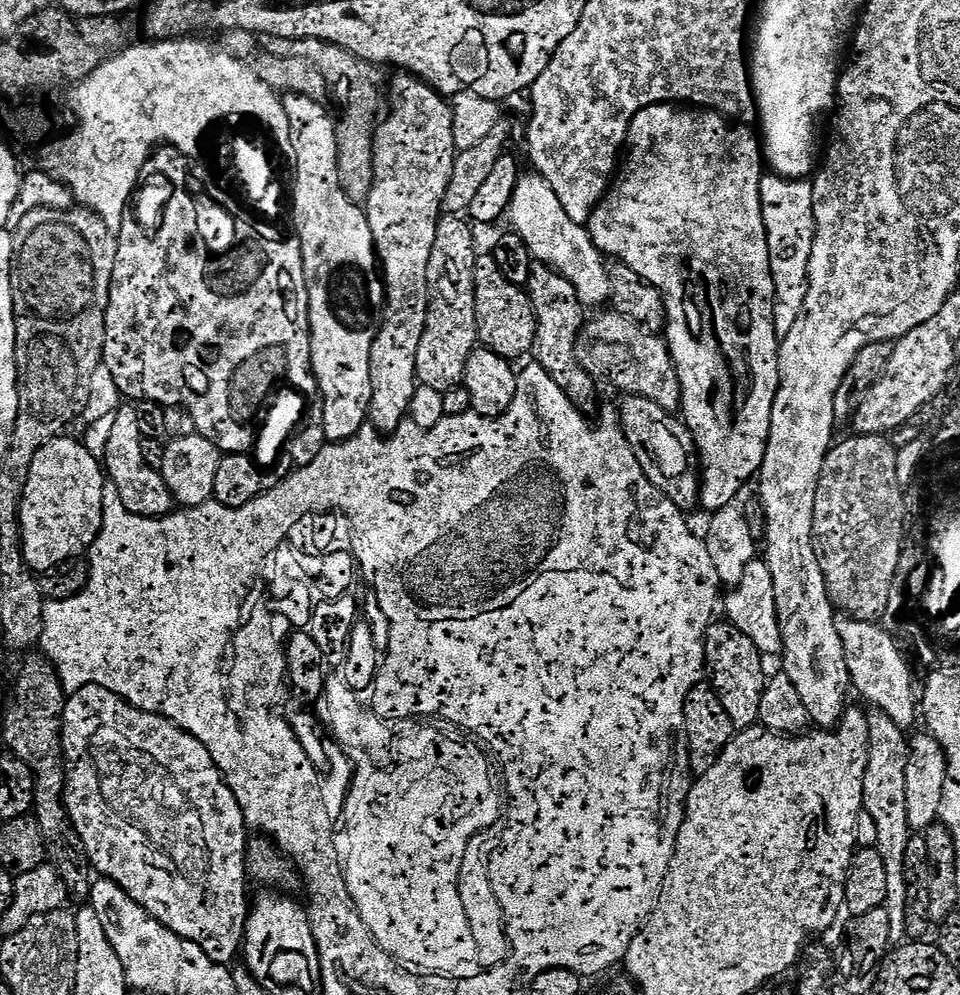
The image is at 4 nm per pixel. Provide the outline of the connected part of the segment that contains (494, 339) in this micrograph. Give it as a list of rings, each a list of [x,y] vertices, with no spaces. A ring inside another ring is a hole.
[[[492,262],[476,265],[476,330],[479,343],[499,356],[529,355],[536,343],[536,315],[527,291],[508,282]]]

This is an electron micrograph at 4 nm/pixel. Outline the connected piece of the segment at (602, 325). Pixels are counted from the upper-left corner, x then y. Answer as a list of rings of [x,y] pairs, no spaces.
[[[620,310],[612,311],[616,312],[601,311],[596,314],[601,316],[596,316],[593,320],[591,317],[580,329],[576,339],[576,361],[593,381],[605,380],[606,383],[621,388],[624,394],[658,402],[664,412],[679,413],[682,408],[680,379],[667,343],[657,333],[650,332],[644,325],[636,323],[631,315],[623,316]]]

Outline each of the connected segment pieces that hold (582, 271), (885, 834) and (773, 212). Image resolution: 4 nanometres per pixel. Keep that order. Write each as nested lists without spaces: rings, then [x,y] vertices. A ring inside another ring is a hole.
[[[538,174],[531,175],[521,175],[516,182],[516,189],[512,191],[512,200],[508,203],[506,213],[507,219],[512,219],[511,231],[520,236],[537,265],[552,268],[562,274],[570,286],[574,286],[585,309],[599,309],[607,305],[614,291],[614,280],[608,277],[605,257],[592,241],[587,227],[574,222],[574,218],[562,210],[562,202],[558,202],[558,194],[554,194],[550,182]]]
[[[871,709],[867,713],[867,718],[870,742],[864,779],[864,811],[870,814],[870,818],[874,818],[874,826],[878,826],[878,842],[875,847],[882,854],[882,860],[886,862],[886,894],[888,895],[886,907],[890,914],[890,941],[893,945],[899,946],[905,943],[908,936],[910,915],[908,883],[904,877],[906,846],[914,835],[913,829],[907,822],[906,806],[906,768],[910,740],[905,729],[899,728],[884,711]]]
[[[764,174],[760,177],[760,201],[768,235],[770,270],[776,287],[776,335],[782,338],[803,312],[808,293],[808,267],[816,237],[812,186],[807,179],[790,180],[786,176]]]

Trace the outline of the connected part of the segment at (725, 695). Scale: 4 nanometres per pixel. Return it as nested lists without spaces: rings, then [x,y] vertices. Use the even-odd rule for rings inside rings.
[[[713,622],[704,635],[704,662],[710,687],[718,694],[722,706],[726,706],[733,729],[753,727],[760,718],[762,690],[766,683],[765,661],[754,642],[729,622]]]

